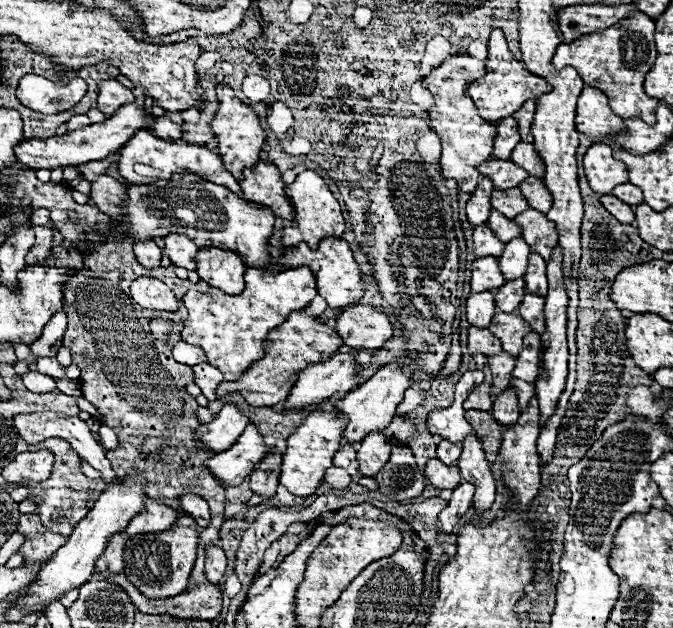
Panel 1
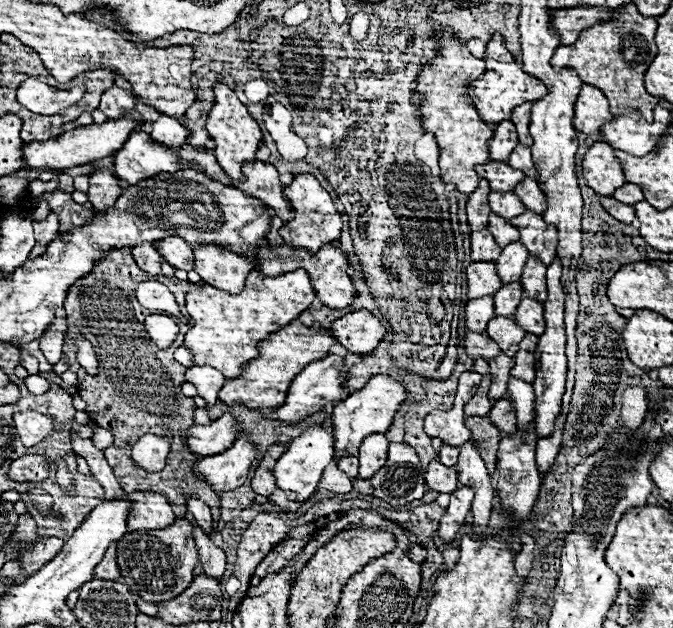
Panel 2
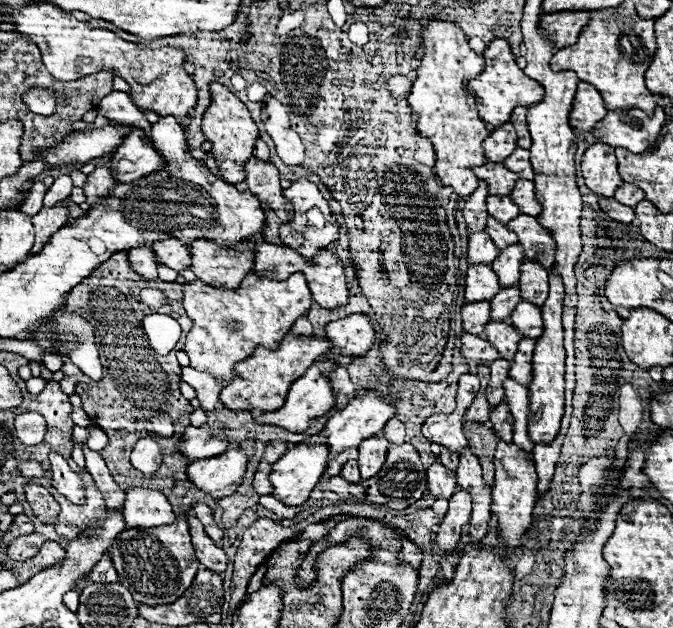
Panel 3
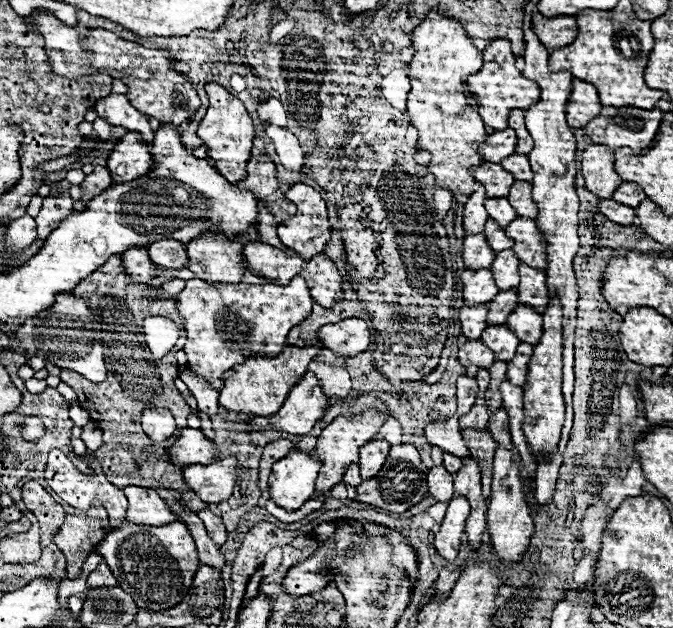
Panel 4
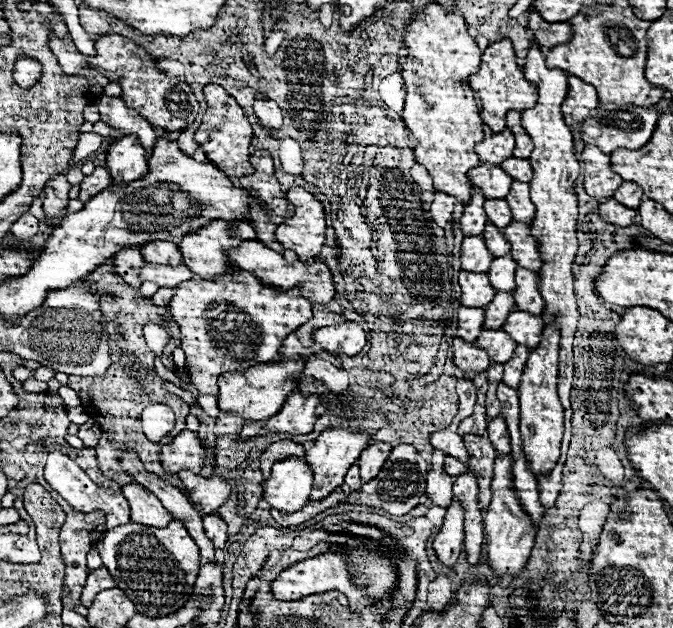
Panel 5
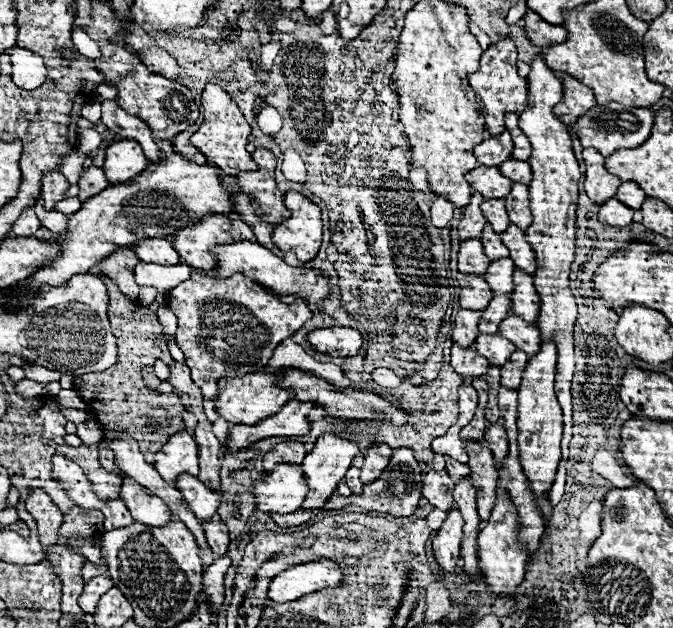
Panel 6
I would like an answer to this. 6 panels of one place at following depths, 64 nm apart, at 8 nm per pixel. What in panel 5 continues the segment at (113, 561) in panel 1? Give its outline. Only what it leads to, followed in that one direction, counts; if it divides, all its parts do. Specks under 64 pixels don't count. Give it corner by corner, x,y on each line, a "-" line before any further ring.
102,566
102,568
98,568
98,570
88,574
88,580
86,580
86,586
84,586
80,602
88,608
88,604
92,604
92,600
96,598
96,592
102,592
104,588
112,588
112,586
116,586
116,584
114,584
112,576
108,574
108,570

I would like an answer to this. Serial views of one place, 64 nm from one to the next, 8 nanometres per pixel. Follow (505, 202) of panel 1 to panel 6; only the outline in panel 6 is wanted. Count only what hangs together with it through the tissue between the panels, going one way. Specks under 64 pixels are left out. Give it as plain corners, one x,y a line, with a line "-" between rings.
486,200
480,208
482,208
482,212
484,212
484,218
492,224
494,232
502,234
502,232
510,226
504,200

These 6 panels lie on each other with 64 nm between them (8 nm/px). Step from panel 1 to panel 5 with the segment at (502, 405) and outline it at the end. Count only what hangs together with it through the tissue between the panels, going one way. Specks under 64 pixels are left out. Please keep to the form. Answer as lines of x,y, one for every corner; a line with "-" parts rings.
502,418
490,420
486,436
488,436
488,440
492,440
492,446
496,448
498,456
508,456
510,454
510,434
508,434
506,422

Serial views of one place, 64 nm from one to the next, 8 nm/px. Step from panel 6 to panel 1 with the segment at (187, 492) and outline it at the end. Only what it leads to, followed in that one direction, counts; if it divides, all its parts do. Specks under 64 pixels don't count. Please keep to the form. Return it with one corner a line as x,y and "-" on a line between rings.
248,424
246,430
240,434
240,438
224,452
214,454
206,460
206,468
224,484
236,486
242,484
246,476
254,470
254,466
268,454
268,448
262,442
262,436
258,434
254,424

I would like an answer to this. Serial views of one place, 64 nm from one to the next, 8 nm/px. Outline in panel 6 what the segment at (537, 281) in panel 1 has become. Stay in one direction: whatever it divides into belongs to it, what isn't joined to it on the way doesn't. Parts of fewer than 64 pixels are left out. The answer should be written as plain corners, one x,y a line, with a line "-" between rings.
514,270
514,290
510,294
510,310
514,316
524,318
528,324
536,322
538,318
538,308
540,308
540,298
534,290
532,284
532,276
522,272
522,270

